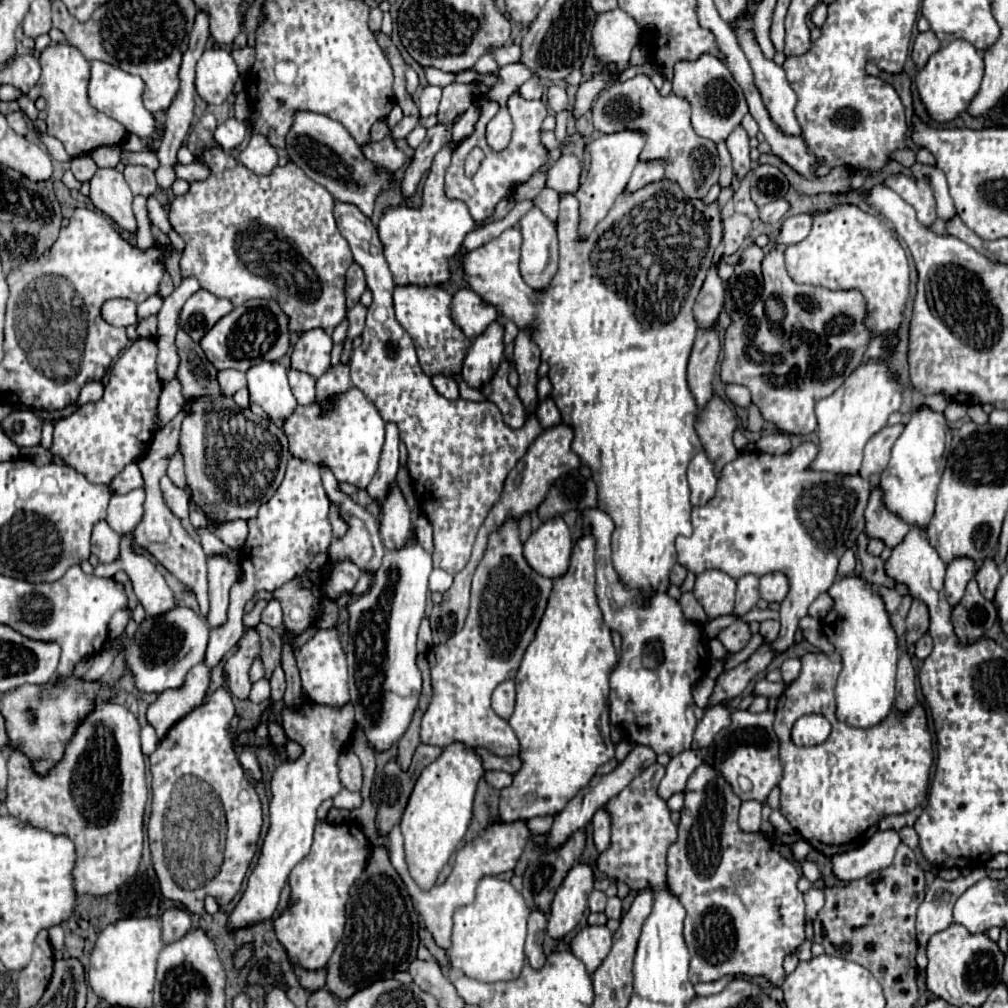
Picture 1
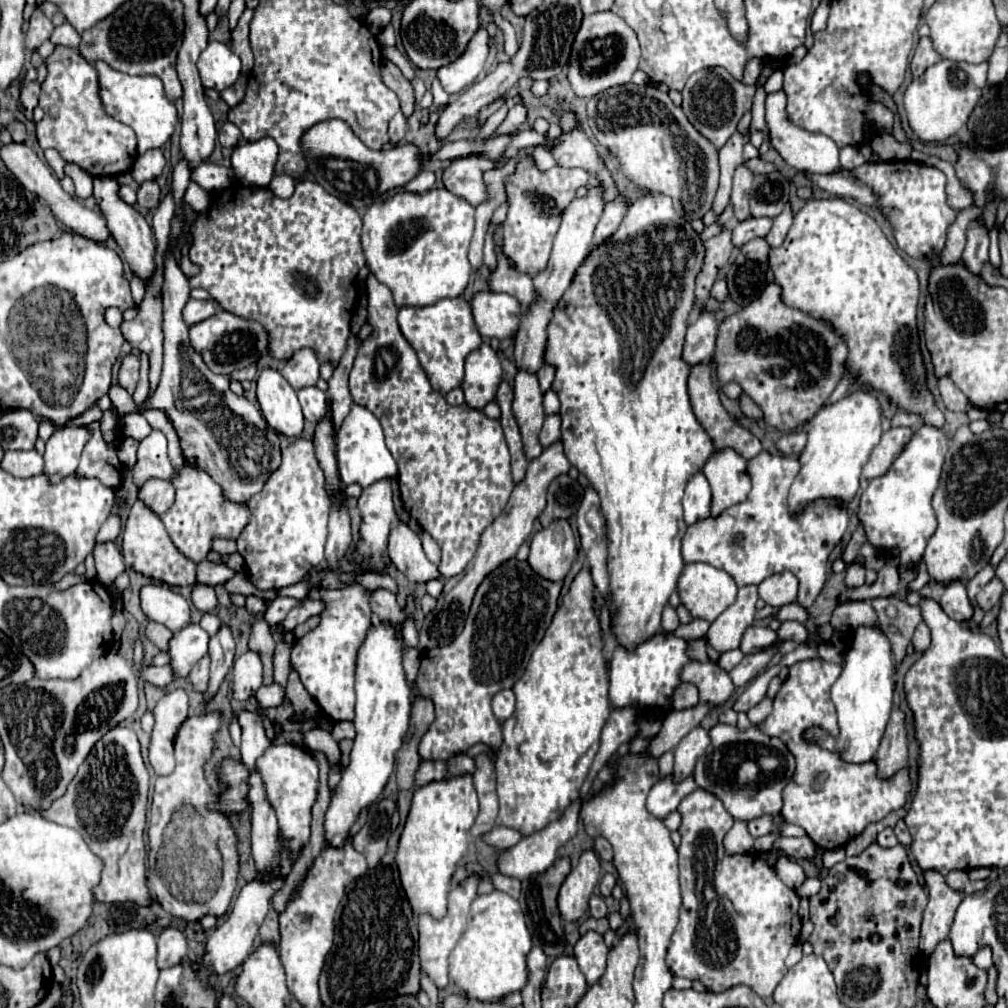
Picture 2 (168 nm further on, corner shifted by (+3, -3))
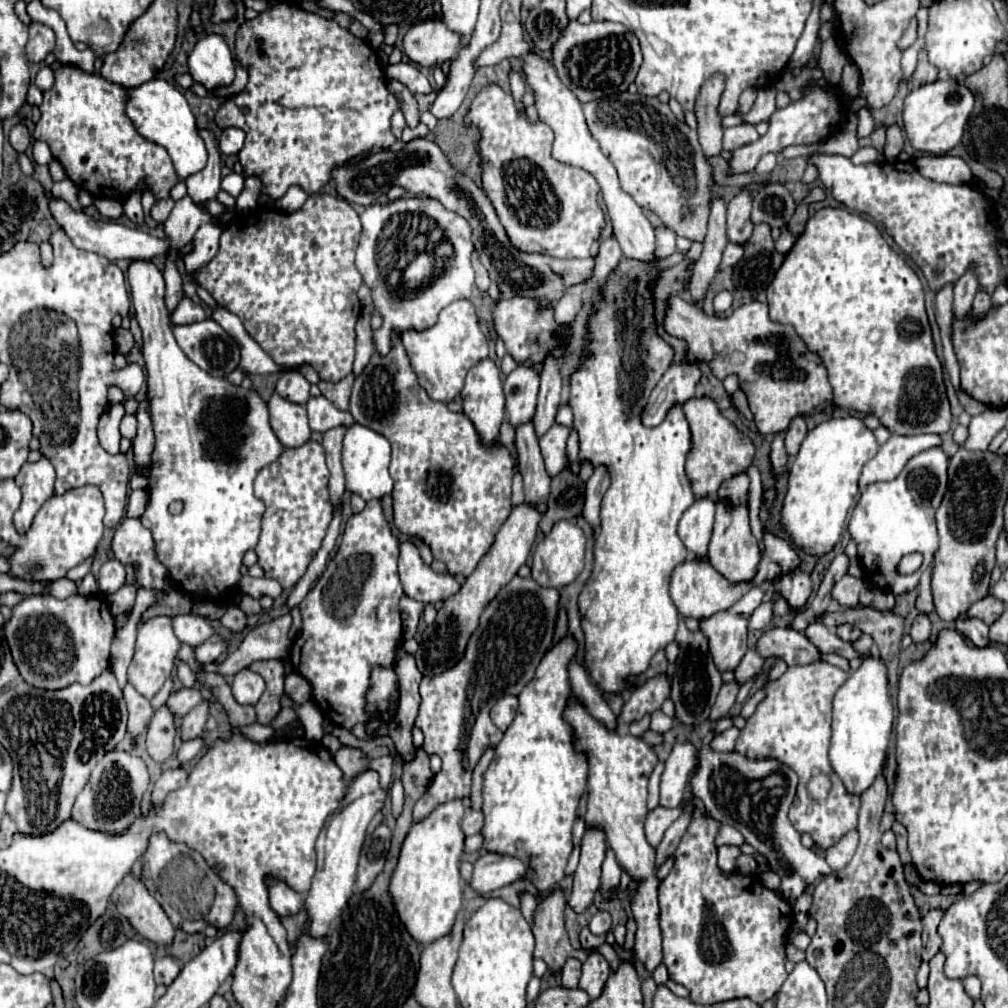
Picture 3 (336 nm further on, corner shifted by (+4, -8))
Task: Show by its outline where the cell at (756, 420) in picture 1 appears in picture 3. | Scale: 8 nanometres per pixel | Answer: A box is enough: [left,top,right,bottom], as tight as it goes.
[733,389,753,419]

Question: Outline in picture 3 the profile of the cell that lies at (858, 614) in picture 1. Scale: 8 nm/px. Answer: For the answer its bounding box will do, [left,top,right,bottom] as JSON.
[829,655,893,795]

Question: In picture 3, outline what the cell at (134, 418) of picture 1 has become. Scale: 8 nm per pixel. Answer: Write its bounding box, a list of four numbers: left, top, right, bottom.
[13,457,55,533]

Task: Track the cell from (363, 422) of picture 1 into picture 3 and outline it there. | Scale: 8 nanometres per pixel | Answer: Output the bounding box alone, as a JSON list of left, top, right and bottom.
[343,423,393,501]

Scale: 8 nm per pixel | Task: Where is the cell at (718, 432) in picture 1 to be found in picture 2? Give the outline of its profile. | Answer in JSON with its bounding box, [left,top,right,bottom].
[702,448,750,514]

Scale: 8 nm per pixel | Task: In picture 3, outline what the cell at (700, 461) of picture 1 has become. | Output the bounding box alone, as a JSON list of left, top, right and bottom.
[679,497,715,559]

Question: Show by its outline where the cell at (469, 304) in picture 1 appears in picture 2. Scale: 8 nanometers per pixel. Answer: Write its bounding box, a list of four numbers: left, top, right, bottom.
[472,292,520,340]

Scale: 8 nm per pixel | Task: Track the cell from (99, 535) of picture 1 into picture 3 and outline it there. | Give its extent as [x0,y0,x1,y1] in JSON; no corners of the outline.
[99,559,125,595]

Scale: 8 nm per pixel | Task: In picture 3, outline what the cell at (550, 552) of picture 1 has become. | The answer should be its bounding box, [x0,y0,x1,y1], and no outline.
[531,521,585,589]

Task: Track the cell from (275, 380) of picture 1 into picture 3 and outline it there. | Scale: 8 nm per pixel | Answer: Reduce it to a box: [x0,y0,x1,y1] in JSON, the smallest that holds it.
[269,393,311,449]

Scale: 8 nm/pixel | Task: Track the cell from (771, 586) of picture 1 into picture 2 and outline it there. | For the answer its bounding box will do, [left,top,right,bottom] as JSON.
[758,572,798,608]

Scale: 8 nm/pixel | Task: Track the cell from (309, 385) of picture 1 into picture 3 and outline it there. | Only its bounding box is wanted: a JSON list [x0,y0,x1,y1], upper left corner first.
[307,397,355,433]

